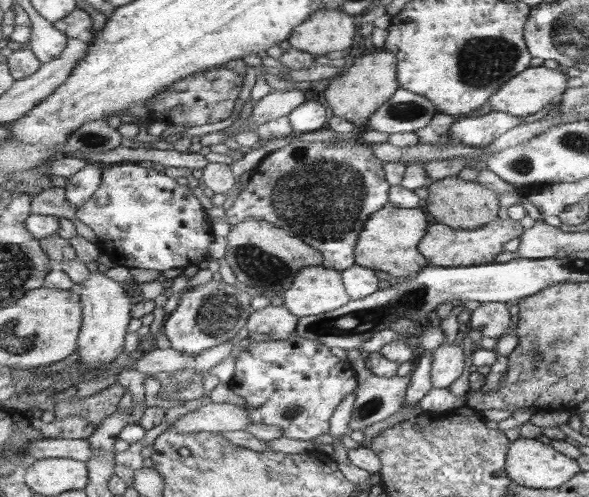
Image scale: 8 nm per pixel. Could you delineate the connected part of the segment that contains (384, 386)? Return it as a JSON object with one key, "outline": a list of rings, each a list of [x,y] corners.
{"outline":[[[353,351],[350,353],[352,359],[352,366],[355,373],[358,373],[358,388],[356,389],[357,399],[354,405],[354,414],[351,419],[351,429],[361,430],[373,423],[377,423],[391,417],[393,413],[397,413],[404,404],[407,390],[410,387],[410,381],[412,380],[411,372],[406,376],[395,377],[381,377],[378,374],[374,374],[366,366],[366,358],[363,358],[361,351]]]}

